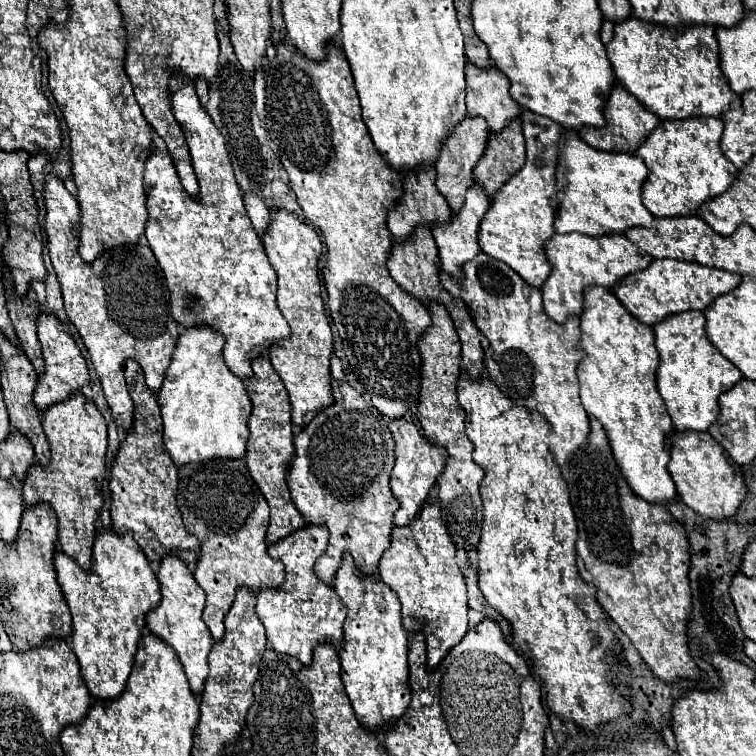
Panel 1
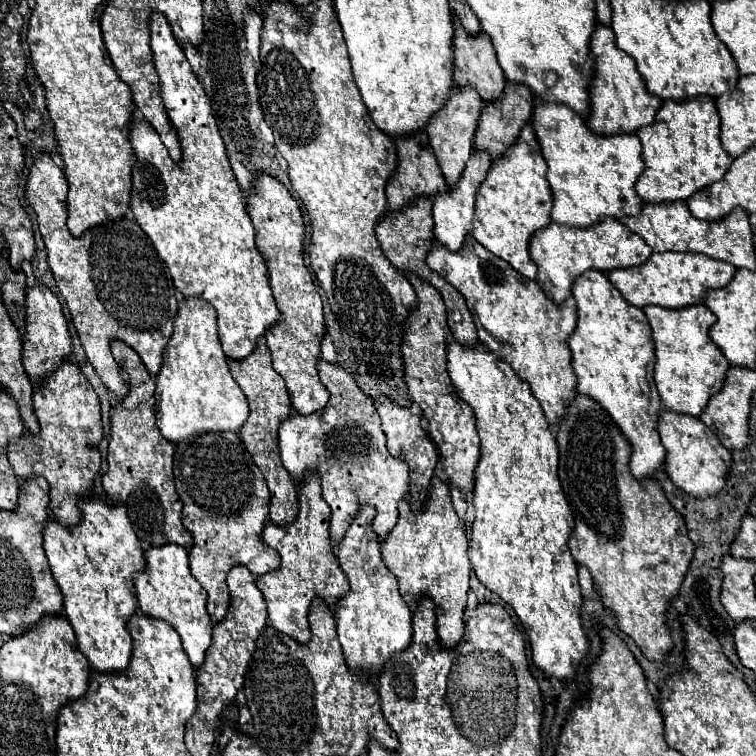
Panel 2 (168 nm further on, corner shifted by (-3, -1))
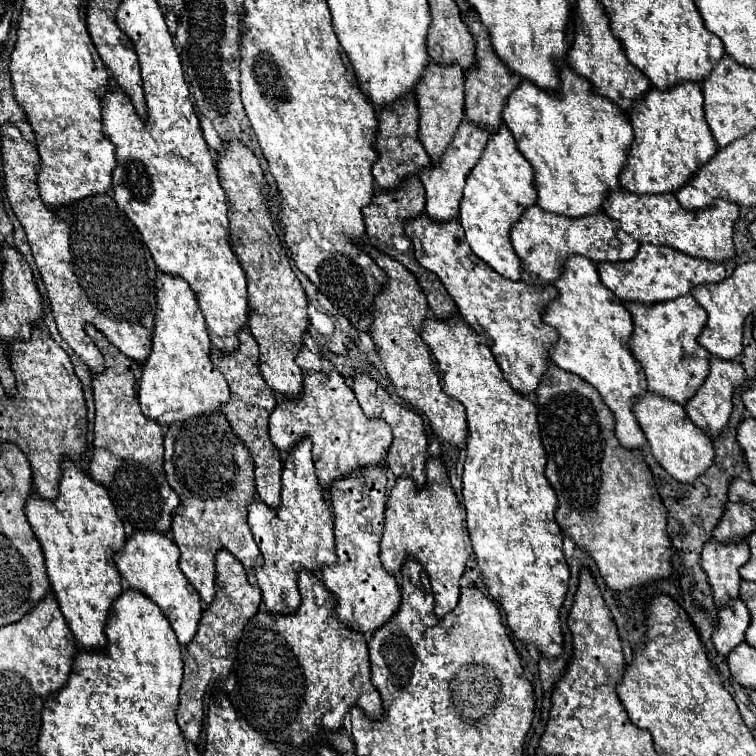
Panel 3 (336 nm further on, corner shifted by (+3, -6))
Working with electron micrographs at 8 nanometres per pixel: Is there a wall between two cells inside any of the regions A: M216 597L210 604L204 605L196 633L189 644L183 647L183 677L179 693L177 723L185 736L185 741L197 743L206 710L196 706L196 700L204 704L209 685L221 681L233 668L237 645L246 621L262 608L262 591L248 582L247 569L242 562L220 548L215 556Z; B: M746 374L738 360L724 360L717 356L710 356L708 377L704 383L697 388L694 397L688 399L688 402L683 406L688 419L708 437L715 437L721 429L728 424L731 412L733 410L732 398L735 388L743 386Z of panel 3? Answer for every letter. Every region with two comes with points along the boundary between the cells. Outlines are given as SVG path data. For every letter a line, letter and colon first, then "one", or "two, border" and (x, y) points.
A: one
B: one

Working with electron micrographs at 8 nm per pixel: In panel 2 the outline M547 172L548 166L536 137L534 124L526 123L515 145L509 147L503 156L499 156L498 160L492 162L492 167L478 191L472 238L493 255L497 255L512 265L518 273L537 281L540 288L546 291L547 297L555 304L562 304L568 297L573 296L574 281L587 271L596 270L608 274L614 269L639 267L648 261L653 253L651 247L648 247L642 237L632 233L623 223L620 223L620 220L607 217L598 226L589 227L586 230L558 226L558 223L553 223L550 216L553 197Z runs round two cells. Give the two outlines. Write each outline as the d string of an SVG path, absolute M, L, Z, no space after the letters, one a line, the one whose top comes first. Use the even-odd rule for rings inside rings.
M526 123L515 145L492 162L478 191L471 233L472 238L480 245L532 280L538 275L538 266L530 255L530 238L536 231L552 223L550 212L553 197L547 172L548 166L536 137L534 124Z
M609 217L598 226L589 227L586 230L558 226L558 223L552 222L548 227L532 235L529 251L532 260L538 266L535 281L555 304L562 304L568 297L573 296L574 281L587 271L596 270L608 274L614 269L639 267L646 263L653 253L642 237L632 233L623 223L620 223L620 220Z

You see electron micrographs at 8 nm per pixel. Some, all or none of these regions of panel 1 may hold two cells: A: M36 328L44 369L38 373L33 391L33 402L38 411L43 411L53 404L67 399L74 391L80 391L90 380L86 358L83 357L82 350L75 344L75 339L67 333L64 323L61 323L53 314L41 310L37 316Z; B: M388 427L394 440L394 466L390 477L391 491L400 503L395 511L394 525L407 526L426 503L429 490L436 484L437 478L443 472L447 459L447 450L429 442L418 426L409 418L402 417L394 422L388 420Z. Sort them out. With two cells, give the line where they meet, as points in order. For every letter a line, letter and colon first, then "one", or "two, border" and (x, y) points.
A: one
B: one

